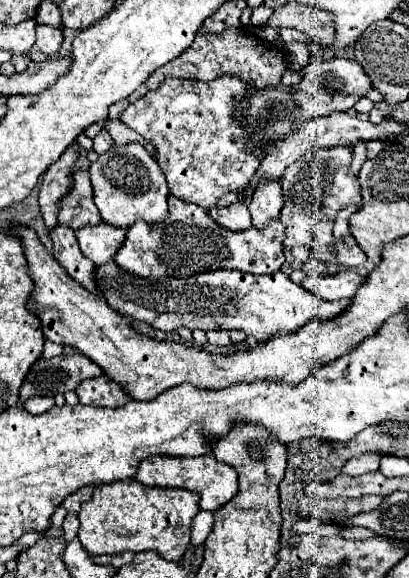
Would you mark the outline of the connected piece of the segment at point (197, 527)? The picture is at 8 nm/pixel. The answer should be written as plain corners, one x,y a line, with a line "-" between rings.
200,512
196,514
194,522
192,522
192,546
198,548
200,544
204,544
204,540
208,538
212,530
212,512

